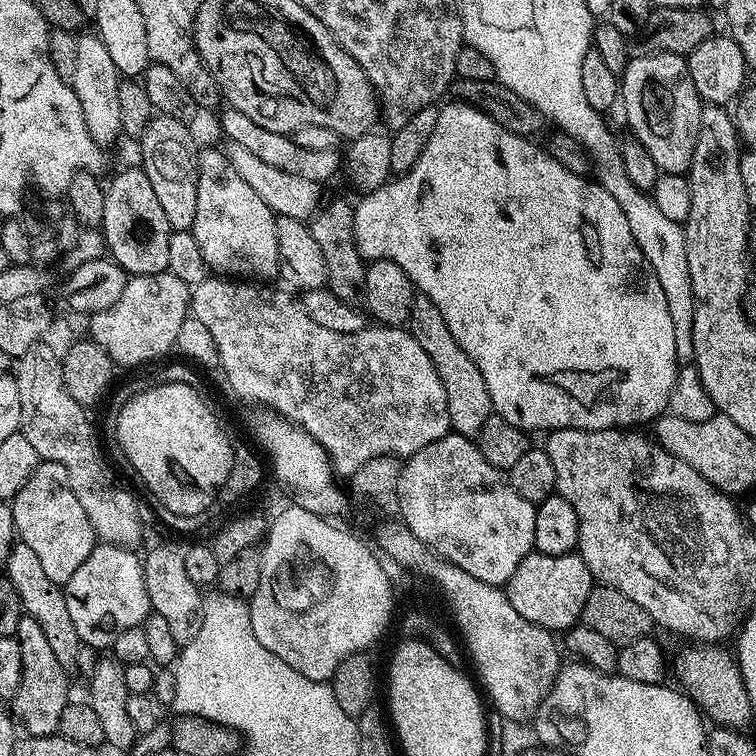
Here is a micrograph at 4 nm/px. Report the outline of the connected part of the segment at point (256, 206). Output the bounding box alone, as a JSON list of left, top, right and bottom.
[190,151,279,282]

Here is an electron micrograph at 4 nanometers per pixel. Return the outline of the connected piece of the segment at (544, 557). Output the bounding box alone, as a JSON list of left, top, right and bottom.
[506,551,594,634]

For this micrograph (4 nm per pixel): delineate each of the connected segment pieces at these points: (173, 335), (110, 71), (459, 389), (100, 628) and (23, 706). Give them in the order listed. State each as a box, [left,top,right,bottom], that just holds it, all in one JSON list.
[[87,272,190,365],[70,31,122,146],[410,294,494,438],[64,543,150,649],[10,614,70,736]]

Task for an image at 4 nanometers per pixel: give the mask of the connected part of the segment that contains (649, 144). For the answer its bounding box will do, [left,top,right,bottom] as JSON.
[619,52,702,173]

